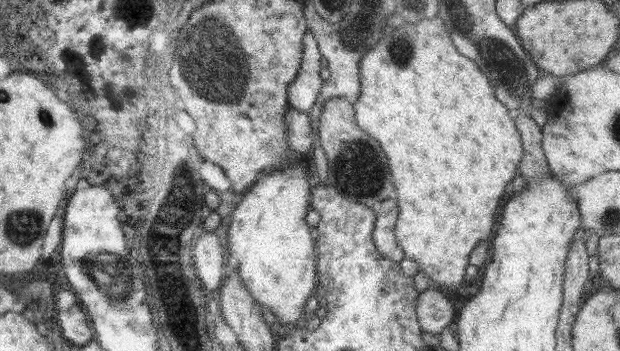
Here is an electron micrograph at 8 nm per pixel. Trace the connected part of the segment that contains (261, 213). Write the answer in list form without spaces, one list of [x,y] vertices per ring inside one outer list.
[[[301,164],[291,165],[282,171],[269,173],[251,185],[244,194],[242,201],[231,214],[231,224],[228,228],[228,251],[231,259],[237,261],[236,270],[239,271],[246,289],[261,307],[268,307],[276,314],[276,320],[281,325],[296,324],[307,326],[308,317],[304,311],[308,297],[314,293],[317,282],[317,255],[314,254],[314,238],[311,227],[307,225],[306,214],[311,205],[311,188],[313,180],[309,178],[307,169]]]

